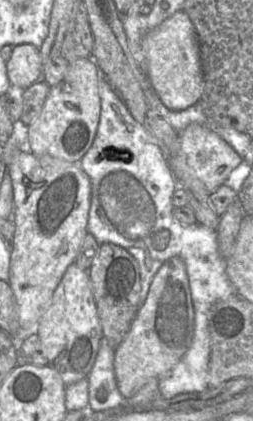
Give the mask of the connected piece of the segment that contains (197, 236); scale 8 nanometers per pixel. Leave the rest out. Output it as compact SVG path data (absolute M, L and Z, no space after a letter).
M103 77L99 79L98 92L101 109L94 141L80 161L80 166L90 179L91 199L87 231L99 244L113 243L126 249L138 262L140 270L140 306L146 300L154 275L171 257L183 259L189 279L194 309L194 333L191 345L182 359L159 379L159 392L164 399L182 393L198 393L208 388L208 366L211 355L209 311L218 300L237 294L226 273L226 259L219 252L217 229L200 223L185 225L173 215L172 194L179 185L168 159L158 146L156 139L130 114L120 96Z

